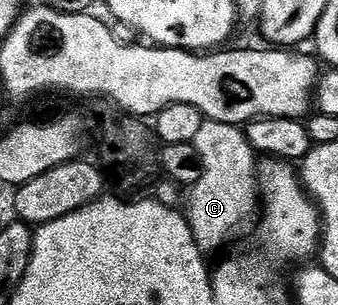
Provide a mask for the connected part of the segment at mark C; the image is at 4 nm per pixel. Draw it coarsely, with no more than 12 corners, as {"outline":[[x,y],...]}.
{"outline":[[203,120],[188,220],[203,254],[260,217],[260,161],[236,125]]}

